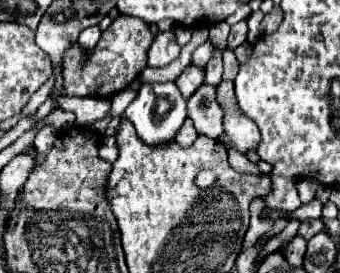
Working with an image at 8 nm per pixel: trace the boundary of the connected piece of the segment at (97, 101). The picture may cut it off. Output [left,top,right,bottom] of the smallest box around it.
[30,96,108,126]

